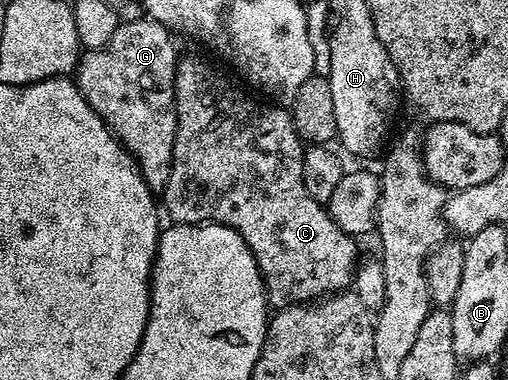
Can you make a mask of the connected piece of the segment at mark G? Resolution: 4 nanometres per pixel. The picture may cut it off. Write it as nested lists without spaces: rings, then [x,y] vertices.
[[[144,16],[141,20],[124,22],[113,34],[113,40],[100,50],[88,50],[80,57],[74,71],[73,81],[79,85],[81,96],[101,116],[101,120],[111,129],[119,143],[130,152],[135,163],[139,165],[143,179],[152,191],[162,191],[169,180],[171,157],[175,143],[175,42],[172,31],[160,22]]]

